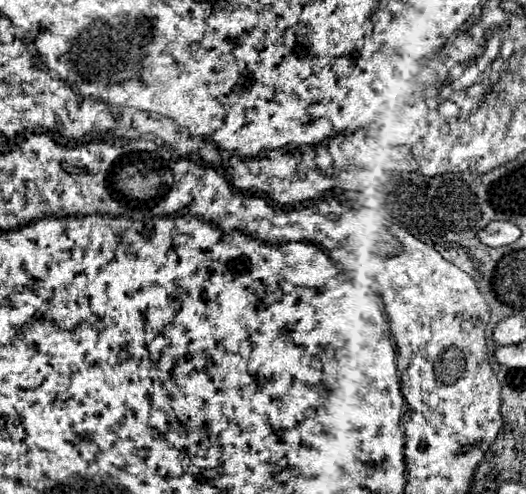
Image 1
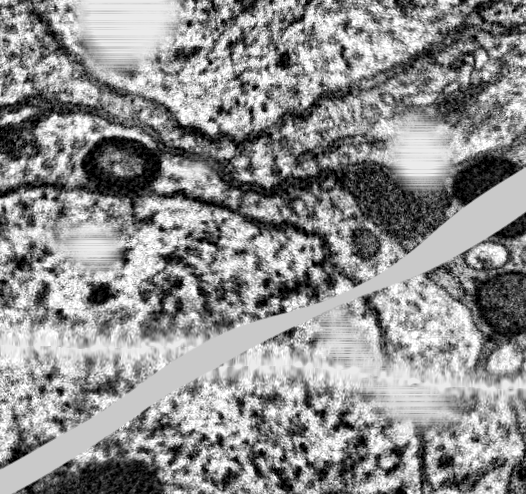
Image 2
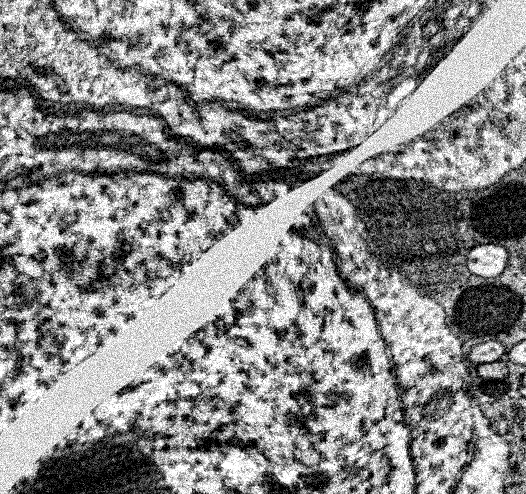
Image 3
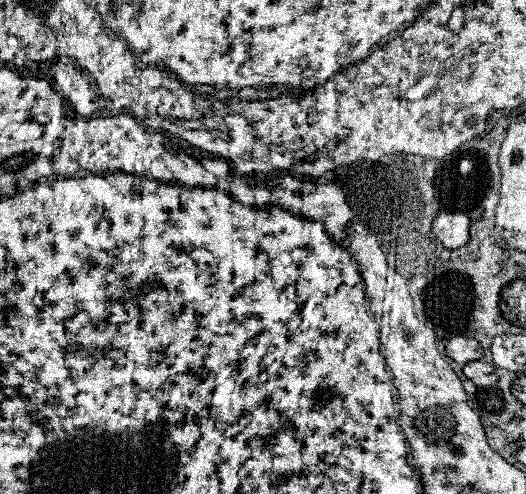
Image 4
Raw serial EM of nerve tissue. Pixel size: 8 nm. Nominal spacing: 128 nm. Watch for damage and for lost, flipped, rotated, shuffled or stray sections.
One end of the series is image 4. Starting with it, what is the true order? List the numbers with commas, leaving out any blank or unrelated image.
4, 3, 2, 1

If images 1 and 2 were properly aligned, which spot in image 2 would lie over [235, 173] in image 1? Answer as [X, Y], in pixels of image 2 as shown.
[229, 165]

